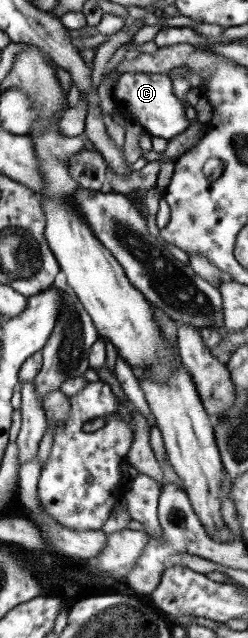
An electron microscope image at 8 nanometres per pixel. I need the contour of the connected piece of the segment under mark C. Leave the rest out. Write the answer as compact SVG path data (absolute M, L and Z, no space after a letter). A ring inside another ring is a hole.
M124 73L117 82L116 103L127 107L131 111L132 120L135 120L143 132L150 136L161 137L168 140L178 136L189 125L184 117L185 104L178 101L178 97L172 93L171 81L166 74L157 73Z

